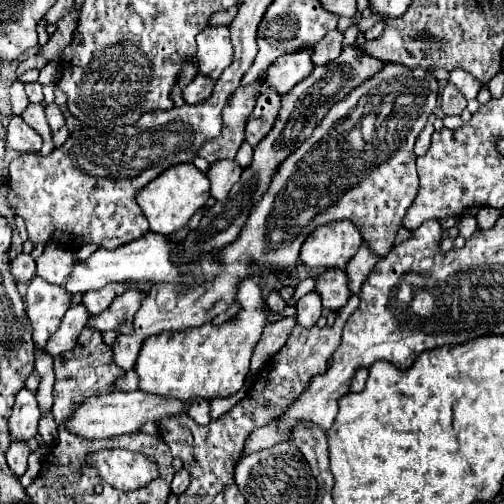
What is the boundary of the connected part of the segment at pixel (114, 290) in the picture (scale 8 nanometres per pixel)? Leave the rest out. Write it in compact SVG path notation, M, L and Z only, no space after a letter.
M108 284L100 290L90 290L84 294L82 304L90 310L90 314L100 314L100 310L106 310L110 306L110 302L120 296L126 290L126 286L122 284Z

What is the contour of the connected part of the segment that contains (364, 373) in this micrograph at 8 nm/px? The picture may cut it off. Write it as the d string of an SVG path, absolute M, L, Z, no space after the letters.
M368 368L356 370L356 374L354 374L354 378L352 378L350 390L352 390L352 392L362 392L362 390L364 390L364 384L366 384L366 378L368 378Z

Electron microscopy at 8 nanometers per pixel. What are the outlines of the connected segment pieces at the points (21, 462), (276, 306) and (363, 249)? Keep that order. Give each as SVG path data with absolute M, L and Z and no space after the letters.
M12 442L6 452L6 462L14 470L16 476L22 476L26 472L26 460L30 454L28 442Z
M278 290L270 292L270 296L266 298L266 304L268 304L268 308L270 308L272 312L282 312L282 310L286 308L286 302L282 300L282 296L280 296Z
M364 242L360 246L360 250L356 252L356 256L352 258L352 262L348 262L348 280L350 280L350 290L352 294L360 292L360 286L364 284L364 280L368 278L372 266L376 266L376 262L380 262L382 258L376 258L376 254L372 254L372 250L368 250L368 244Z

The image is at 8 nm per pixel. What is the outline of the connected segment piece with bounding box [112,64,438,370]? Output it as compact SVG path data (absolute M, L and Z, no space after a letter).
M386 64L364 86L354 88L342 102L334 104L314 128L312 136L280 164L268 192L242 226L240 236L222 250L220 260L224 262L224 272L214 282L194 288L152 286L136 312L134 334L120 334L116 338L112 346L114 362L130 370L148 336L202 326L224 312L234 300L238 282L248 278L250 262L260 262L260 266L270 266L272 270L294 270L302 242L314 228L326 222L352 220L370 248L378 256L386 256L394 246L406 210L416 198L418 174L414 142L426 126L426 118L432 114L436 100L438 82L430 70Z

